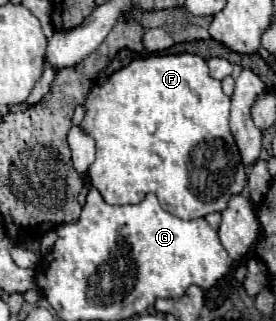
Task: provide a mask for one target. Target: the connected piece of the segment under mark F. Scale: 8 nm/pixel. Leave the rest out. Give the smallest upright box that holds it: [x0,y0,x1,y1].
[82,54,246,220]

